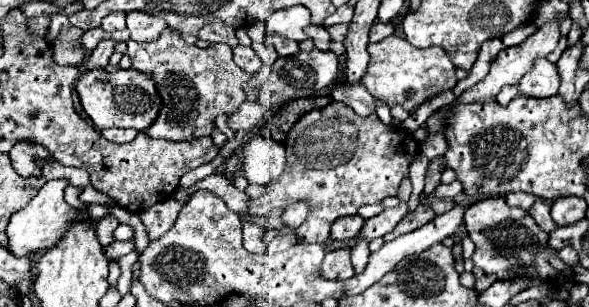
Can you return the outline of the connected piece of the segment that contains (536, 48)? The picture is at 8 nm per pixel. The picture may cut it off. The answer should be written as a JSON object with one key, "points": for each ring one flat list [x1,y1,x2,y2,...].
{"points":[[553,20,553,22,547,22,547,24,539,26,539,28,537,28,537,32,535,32,533,36,529,36,525,42,521,42,521,44,517,44,517,46,511,46,511,48,505,48,505,50,501,50,501,52,497,54,497,58,493,60,489,74,487,74,487,76,485,76,477,86,473,86,473,88,465,90,465,92,457,98,457,102,475,102,475,100,495,98,495,96,499,94,499,90,501,90,505,84,517,84,517,82,521,80,521,76,525,76,525,74,533,68,533,62,535,62,537,58,547,56,549,52,553,52,553,50,555,50,555,46,557,46,557,42,559,42,559,38,561,38,561,34,559,34,559,22,557,22,557,20]]}

